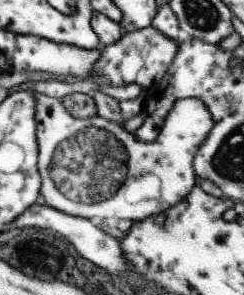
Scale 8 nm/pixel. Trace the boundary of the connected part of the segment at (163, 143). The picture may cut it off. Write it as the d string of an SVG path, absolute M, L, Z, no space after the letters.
M32 92L34 95L34 118L36 121L36 143L37 143L37 169L38 174L40 175L40 188L39 194L44 198L44 205L48 205L53 209L56 209L64 214L72 215L73 217L87 218L91 221L116 221L116 220L131 220L148 218L154 214L160 214L164 210L168 210L171 206L174 206L190 192L192 186L194 186L195 174L192 168L192 157L196 156L196 151L201 146L201 143L204 141L204 137L208 134L208 131L212 129L212 116L208 112L205 104L200 102L197 98L179 98L172 103L172 107L168 111L166 117L164 117L163 125L159 130L158 136L152 140L153 142L144 143L142 140L136 138L134 132L128 132L124 129L124 125L121 123L112 122L106 119L103 119L100 116L92 116L89 120L82 120L82 118L76 118L72 116L62 104L60 100L53 97L48 97L44 94L38 92Z

